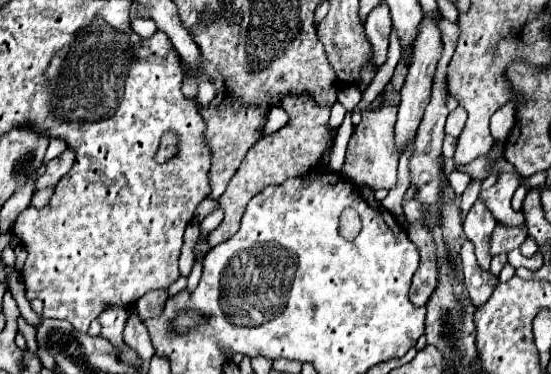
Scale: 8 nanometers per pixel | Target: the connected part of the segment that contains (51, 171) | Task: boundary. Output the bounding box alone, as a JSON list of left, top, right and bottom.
[35,150,75,190]

